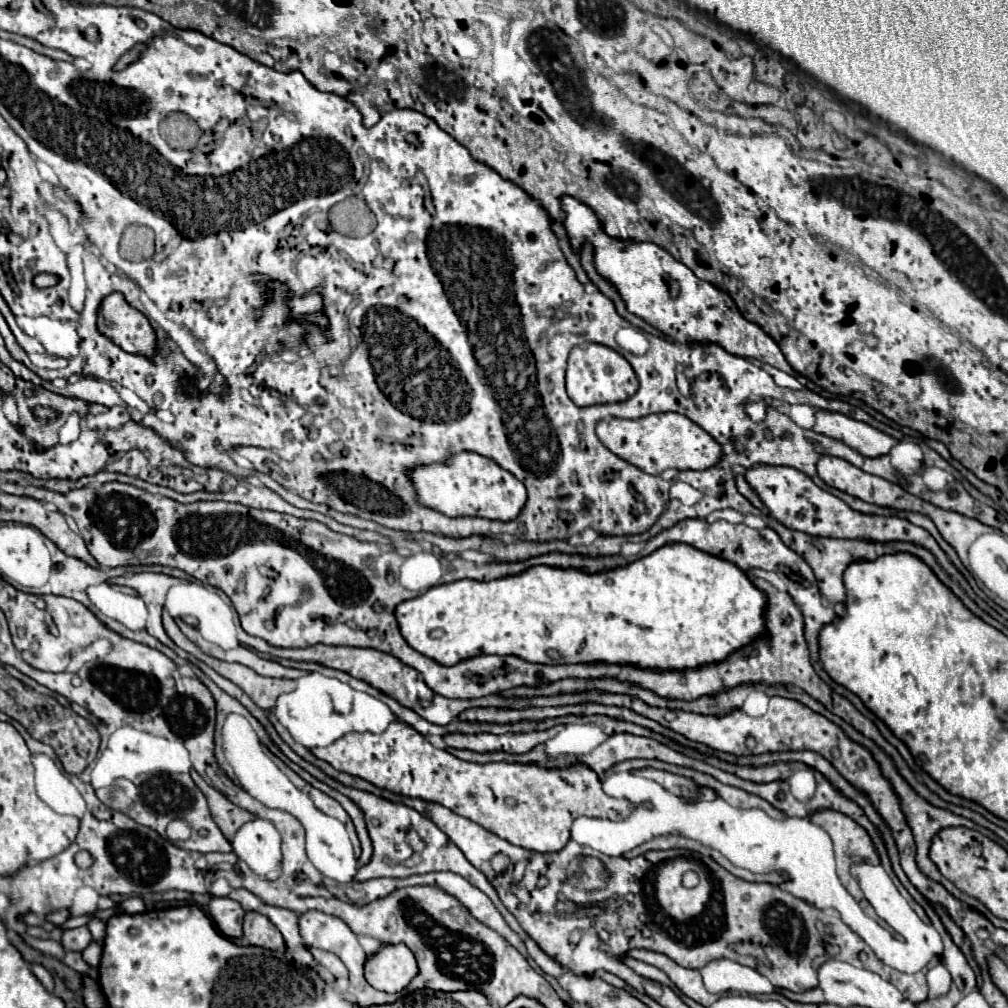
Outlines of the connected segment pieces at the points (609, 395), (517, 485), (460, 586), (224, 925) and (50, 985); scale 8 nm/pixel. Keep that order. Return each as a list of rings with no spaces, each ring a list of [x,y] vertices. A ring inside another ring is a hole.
[[[588,343],[584,349],[574,347],[570,351],[568,369],[566,369],[566,391],[578,407],[618,403],[618,401],[626,401],[638,391],[638,377],[632,365],[618,351],[600,343]]]
[[[472,451],[454,453],[446,461],[416,465],[408,471],[408,477],[414,485],[416,501],[448,517],[486,517],[512,521],[526,503],[526,489],[510,471]]]
[[[664,545],[656,549],[654,553],[636,559],[624,567],[608,569],[602,573],[586,573],[582,569],[570,567],[570,569],[558,569],[558,567],[548,567],[548,565],[534,565],[528,567],[522,573],[492,579],[492,581],[474,581],[474,579],[462,579],[462,581],[452,581],[446,585],[438,585],[428,589],[424,595],[402,601],[396,607],[396,619],[400,625],[400,631],[404,639],[420,653],[426,657],[432,657],[440,665],[456,665],[462,659],[476,657],[480,653],[492,653],[492,655],[516,655],[532,663],[584,663],[584,661],[620,661],[620,663],[630,663],[642,669],[688,669],[688,665],[704,665],[704,661],[722,661],[728,657],[728,653],[740,649],[748,637],[756,637],[756,633],[764,633],[764,593],[756,589],[748,575],[732,565],[730,561],[724,561],[720,557],[708,555],[704,551],[698,551],[690,545]],[[554,649],[560,653],[560,661],[550,659],[548,651]]]
[[[212,897],[208,905],[208,913],[214,919],[218,931],[228,939],[242,937],[242,917],[244,909],[228,897]]]
[[[30,965],[30,969],[32,969],[32,973],[40,979],[40,983],[52,993],[54,991],[54,979],[52,979],[52,973],[46,969],[46,967],[42,967],[42,965]]]

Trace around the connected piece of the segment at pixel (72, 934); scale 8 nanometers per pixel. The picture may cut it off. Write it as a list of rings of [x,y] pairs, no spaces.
[[[88,927],[68,929],[68,931],[62,933],[62,947],[64,947],[66,951],[82,953],[90,943],[92,943],[92,935],[90,935]]]

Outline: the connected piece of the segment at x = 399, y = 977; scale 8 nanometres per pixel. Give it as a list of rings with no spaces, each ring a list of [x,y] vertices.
[[[384,945],[364,965],[366,981],[386,993],[400,993],[418,975],[414,953],[406,945]]]

